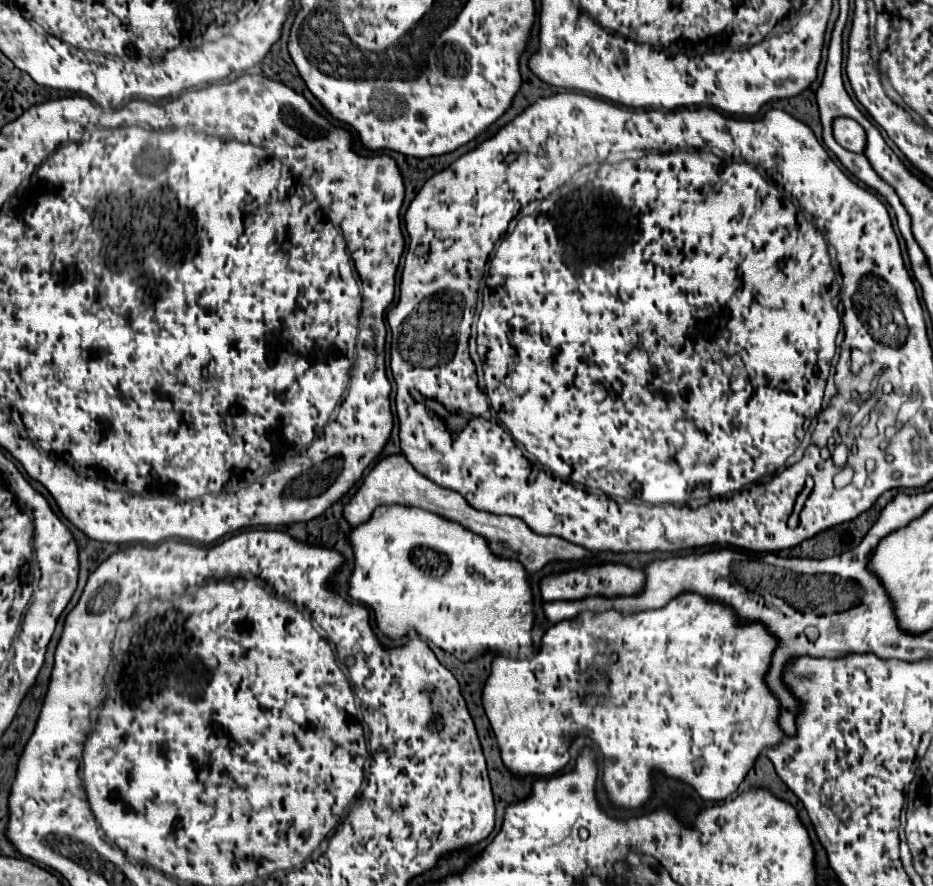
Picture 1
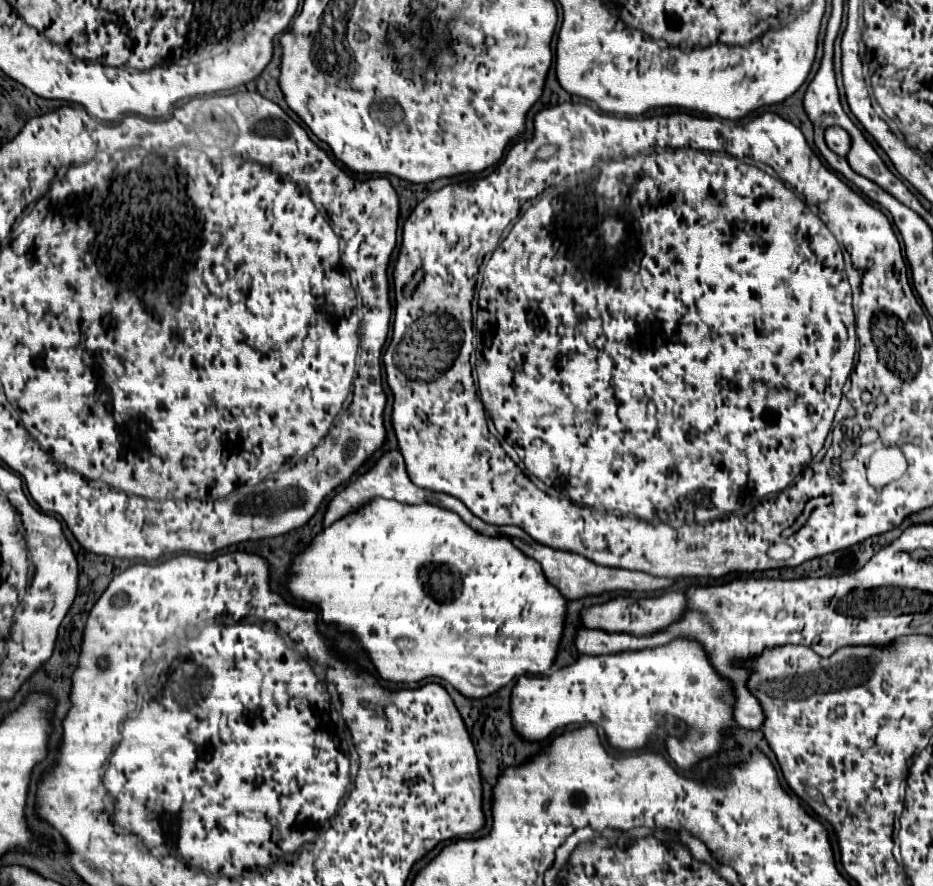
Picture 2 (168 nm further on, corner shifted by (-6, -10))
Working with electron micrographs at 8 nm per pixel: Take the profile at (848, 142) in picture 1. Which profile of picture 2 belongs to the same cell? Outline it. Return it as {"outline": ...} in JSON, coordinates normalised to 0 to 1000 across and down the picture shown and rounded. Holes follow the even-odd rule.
{"outline":[[[890,142],[885,147],[885,160],[887,160],[887,167],[894,169],[898,176],[907,176],[911,172],[911,165],[913,165],[909,149],[900,142]]]}

